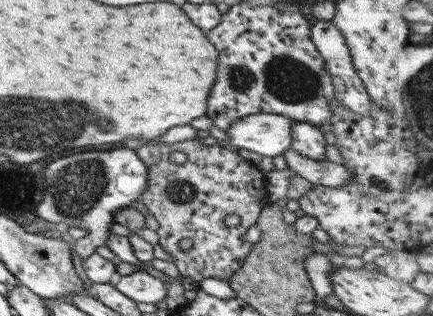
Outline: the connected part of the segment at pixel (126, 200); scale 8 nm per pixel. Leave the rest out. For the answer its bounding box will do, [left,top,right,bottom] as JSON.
[36,150,148,260]

